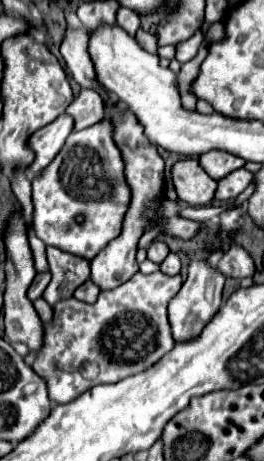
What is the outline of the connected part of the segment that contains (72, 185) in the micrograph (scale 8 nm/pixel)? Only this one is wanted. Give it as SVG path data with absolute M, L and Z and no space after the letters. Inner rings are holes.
M111 96L111 102L105 104L105 116L99 124L71 132L65 146L57 154L57 158L33 178L33 232L37 238L41 238L45 244L63 248L63 252L71 252L73 256L83 256L85 260L93 260L97 252L101 252L119 232L123 230L123 216L131 204L131 190L127 188L125 176L123 176L123 154L119 152L119 146L113 140L115 124L111 124L111 112L109 106L125 106L117 98ZM75 216L83 216L83 228L71 228L71 220Z

